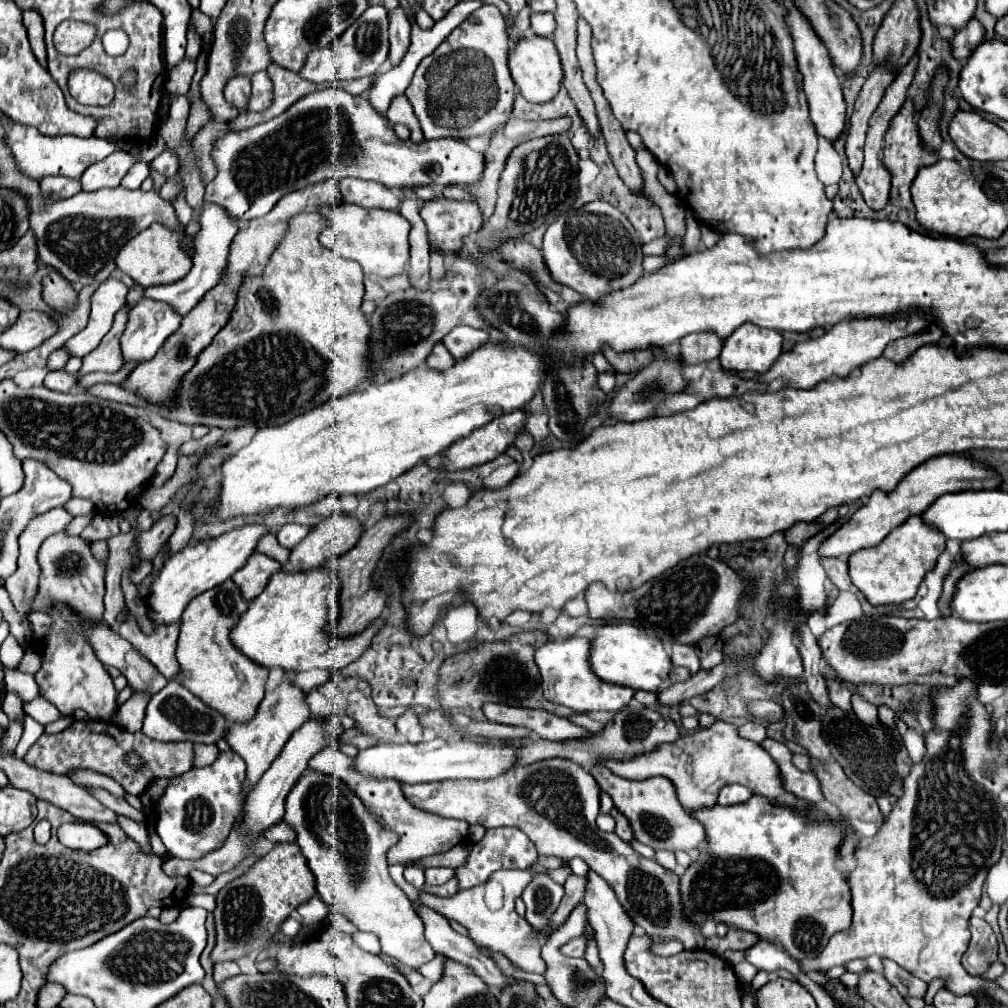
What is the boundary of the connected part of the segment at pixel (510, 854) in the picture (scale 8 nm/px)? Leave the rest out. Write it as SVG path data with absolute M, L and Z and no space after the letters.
M515 827L487 829L485 837L473 845L469 859L465 859L465 863L459 869L455 869L455 877L459 881L459 891L485 883L491 877L491 873L495 873L499 869L529 869L535 865L535 861L537 861L537 851L535 851L533 843L529 841L529 837L523 835L523 831L519 831Z

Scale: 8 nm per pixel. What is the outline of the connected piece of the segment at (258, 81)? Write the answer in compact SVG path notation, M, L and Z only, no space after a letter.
M259 71L251 77L251 85L253 85L253 91L251 91L251 99L247 103L247 111L263 111L271 105L271 99L273 99L273 83L271 79L267 77L265 71Z

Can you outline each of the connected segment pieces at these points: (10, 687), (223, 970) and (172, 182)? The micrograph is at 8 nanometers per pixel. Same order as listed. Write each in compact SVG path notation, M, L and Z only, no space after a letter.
M5 669L5 685L7 685L7 691L17 693L23 703L39 697L39 691L41 691L37 681L35 681L35 677L29 675L29 673L23 673L23 671Z
M217 963L215 969L213 969L213 977L215 977L215 983L221 983L233 975L239 975L239 965L237 963Z
M173 177L173 179L167 179L167 181L161 185L159 195L161 195L163 199L167 199L167 201L175 201L181 191L183 191L181 179L179 179L179 177Z

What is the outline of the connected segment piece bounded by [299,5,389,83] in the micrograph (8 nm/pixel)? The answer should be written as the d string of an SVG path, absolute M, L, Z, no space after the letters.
M371 5L343 35L335 39L333 45L325 49L315 49L307 55L299 75L313 83L325 81L349 81L367 75L375 75L385 63L389 53L389 35L387 35L387 11L383 5Z

